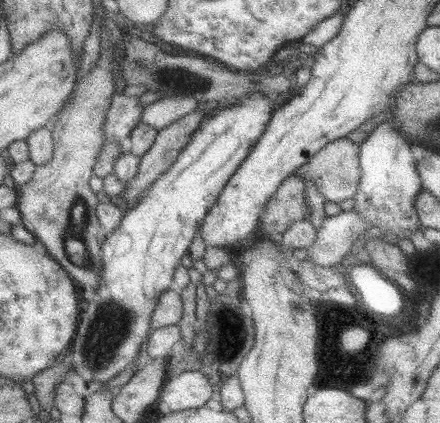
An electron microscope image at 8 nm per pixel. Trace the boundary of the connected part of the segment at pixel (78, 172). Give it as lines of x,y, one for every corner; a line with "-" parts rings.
103,26
101,29
101,56
99,56
96,66
93,66
90,72
78,81
70,104
57,114
57,118
52,124
52,138
55,144
53,157
47,163
36,167
31,180
18,188
16,206
20,211
22,224
34,235
38,246
59,262
75,282
79,282
83,288
91,286
94,289
99,286
99,282
102,282
104,264
104,260
101,258
102,244
105,242
108,232
105,232
95,214
99,200
97,194
91,190
89,180
94,176
93,166
99,158
99,152
101,152
103,144
107,144
106,136
104,136
104,123
112,102
112,95
116,94
114,64
112,64
115,48
107,36
109,33

